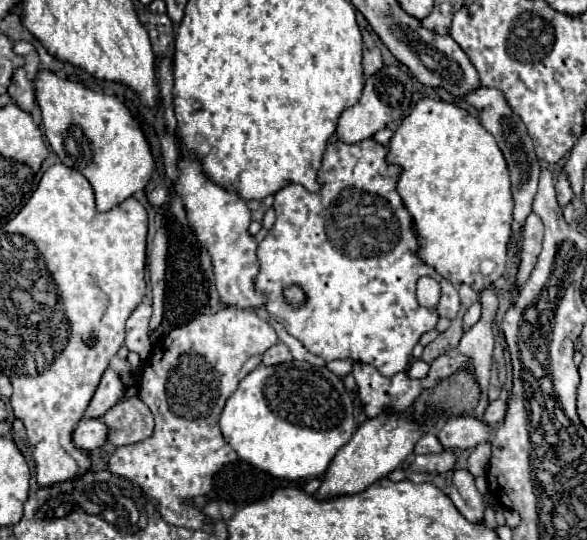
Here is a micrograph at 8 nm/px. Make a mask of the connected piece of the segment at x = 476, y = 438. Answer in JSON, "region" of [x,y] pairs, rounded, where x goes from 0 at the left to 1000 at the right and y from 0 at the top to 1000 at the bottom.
{"region":[[[804,769],[767,772],[743,798],[746,817],[756,831],[807,831],[818,820],[835,817],[835,791]]]}

